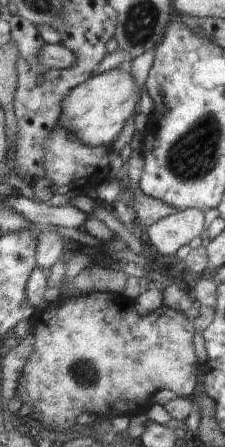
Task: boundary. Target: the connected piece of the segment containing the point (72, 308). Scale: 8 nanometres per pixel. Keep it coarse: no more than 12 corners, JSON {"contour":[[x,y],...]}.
{"contour":[[127,295],[29,323],[16,393],[68,430],[197,393],[195,327]]}

